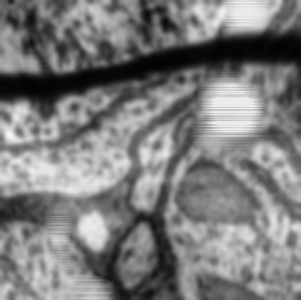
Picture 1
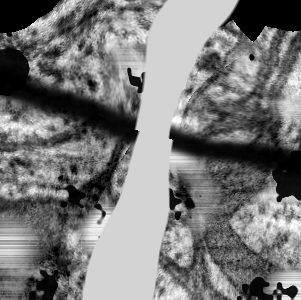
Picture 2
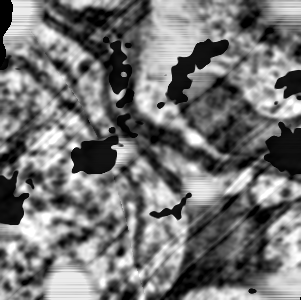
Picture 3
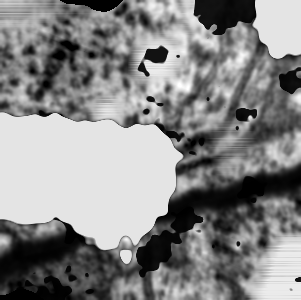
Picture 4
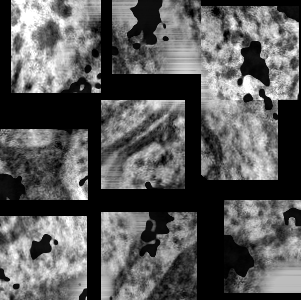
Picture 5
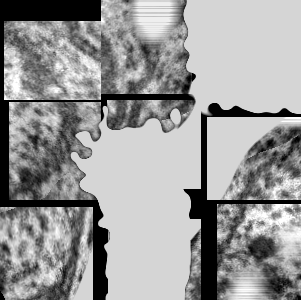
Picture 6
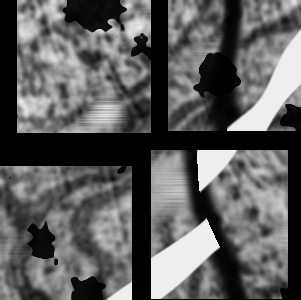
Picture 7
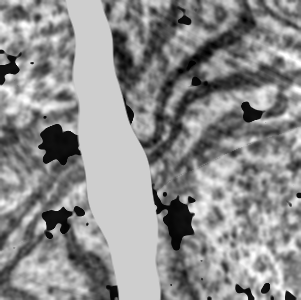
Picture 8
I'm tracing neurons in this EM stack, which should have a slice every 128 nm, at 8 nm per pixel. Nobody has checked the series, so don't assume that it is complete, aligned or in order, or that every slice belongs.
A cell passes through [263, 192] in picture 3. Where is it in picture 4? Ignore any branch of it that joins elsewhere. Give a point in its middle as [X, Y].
[128, 294]

